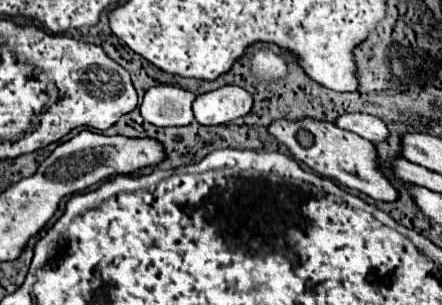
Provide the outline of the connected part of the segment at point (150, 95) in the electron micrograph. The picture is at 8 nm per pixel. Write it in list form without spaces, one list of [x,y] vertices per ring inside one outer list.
[[[155,85],[143,97],[141,117],[153,123],[155,127],[183,127],[183,125],[193,123],[193,111],[191,111],[193,101],[195,101],[195,95],[191,91],[185,91],[173,85]]]

